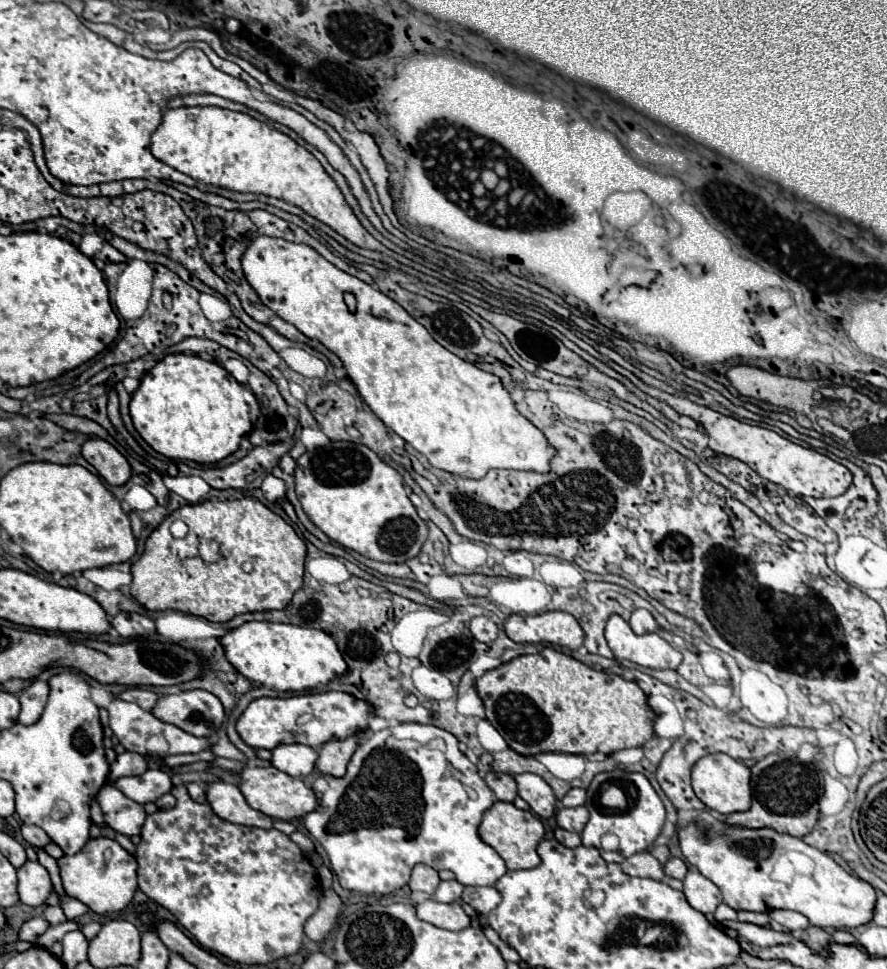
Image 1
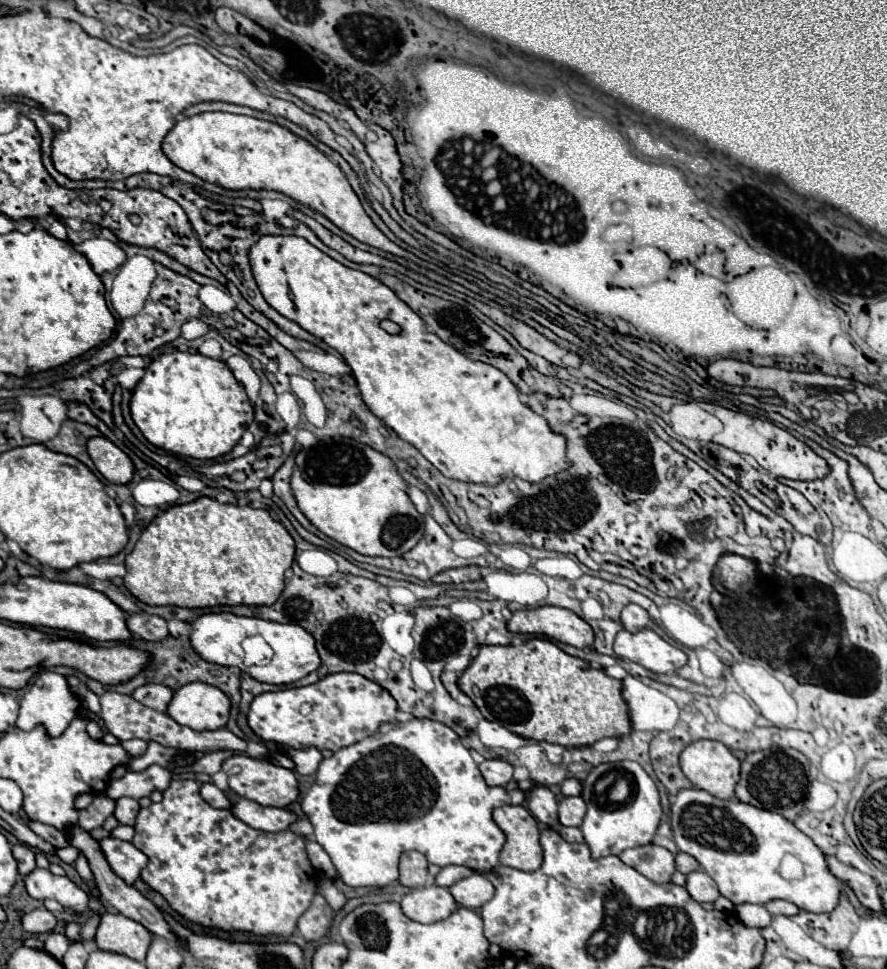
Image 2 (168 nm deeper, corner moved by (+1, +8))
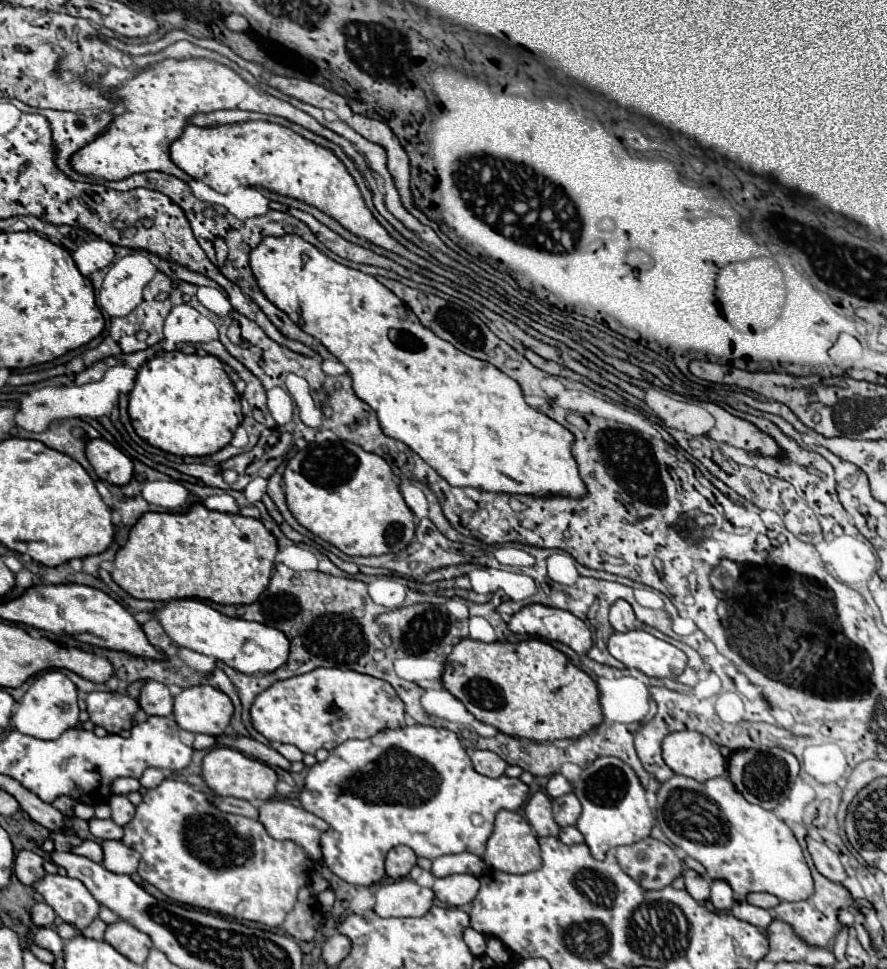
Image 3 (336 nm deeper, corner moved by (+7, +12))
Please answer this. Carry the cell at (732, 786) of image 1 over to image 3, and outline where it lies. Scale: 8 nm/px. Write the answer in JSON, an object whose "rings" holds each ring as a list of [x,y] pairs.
{"rings":[[[696,731],[668,735],[662,743],[662,757],[674,773],[696,779],[698,783],[726,777],[726,759],[706,735]]]}

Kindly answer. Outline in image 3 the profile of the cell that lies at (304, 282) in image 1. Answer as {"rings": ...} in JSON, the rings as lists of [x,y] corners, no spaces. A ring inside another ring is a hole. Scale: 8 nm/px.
{"rings":[[[298,235],[262,239],[262,243],[250,251],[250,267],[264,297],[284,311],[302,331],[316,337],[348,369],[356,397],[376,411],[384,435],[406,443],[450,485],[512,495],[558,493],[582,497],[586,493],[570,453],[574,435],[548,415],[530,407],[518,383],[492,363],[474,359],[436,337],[418,321],[410,307],[376,277],[330,259]],[[390,329],[400,331],[400,341],[388,337]]]}

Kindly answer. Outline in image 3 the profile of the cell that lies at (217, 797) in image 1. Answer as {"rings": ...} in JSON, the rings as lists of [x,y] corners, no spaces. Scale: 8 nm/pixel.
{"rings":[[[264,801],[258,807],[258,821],[274,839],[290,839],[308,851],[312,859],[322,859],[318,837],[328,825],[316,815],[294,807],[288,801]]]}

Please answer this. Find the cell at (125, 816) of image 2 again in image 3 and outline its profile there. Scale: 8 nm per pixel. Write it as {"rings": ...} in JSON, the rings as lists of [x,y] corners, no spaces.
{"rings":[[[114,795],[110,799],[110,807],[112,807],[112,821],[118,825],[126,825],[136,811],[136,807],[124,795]]]}

